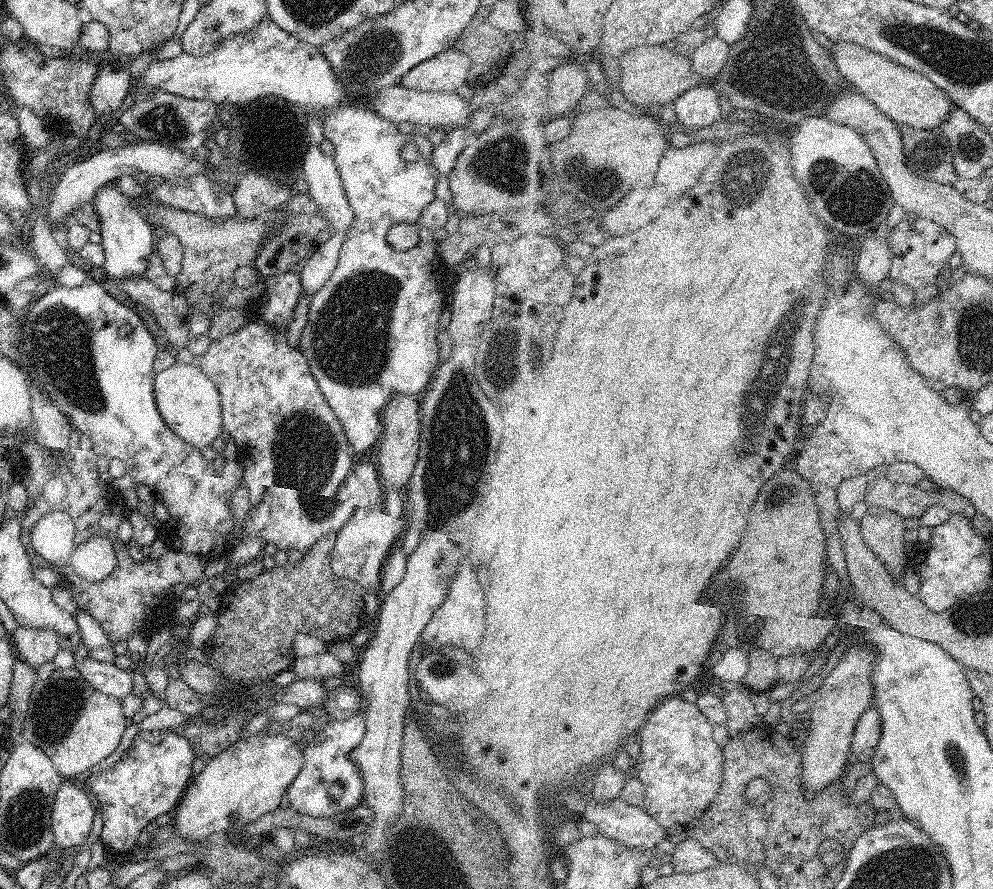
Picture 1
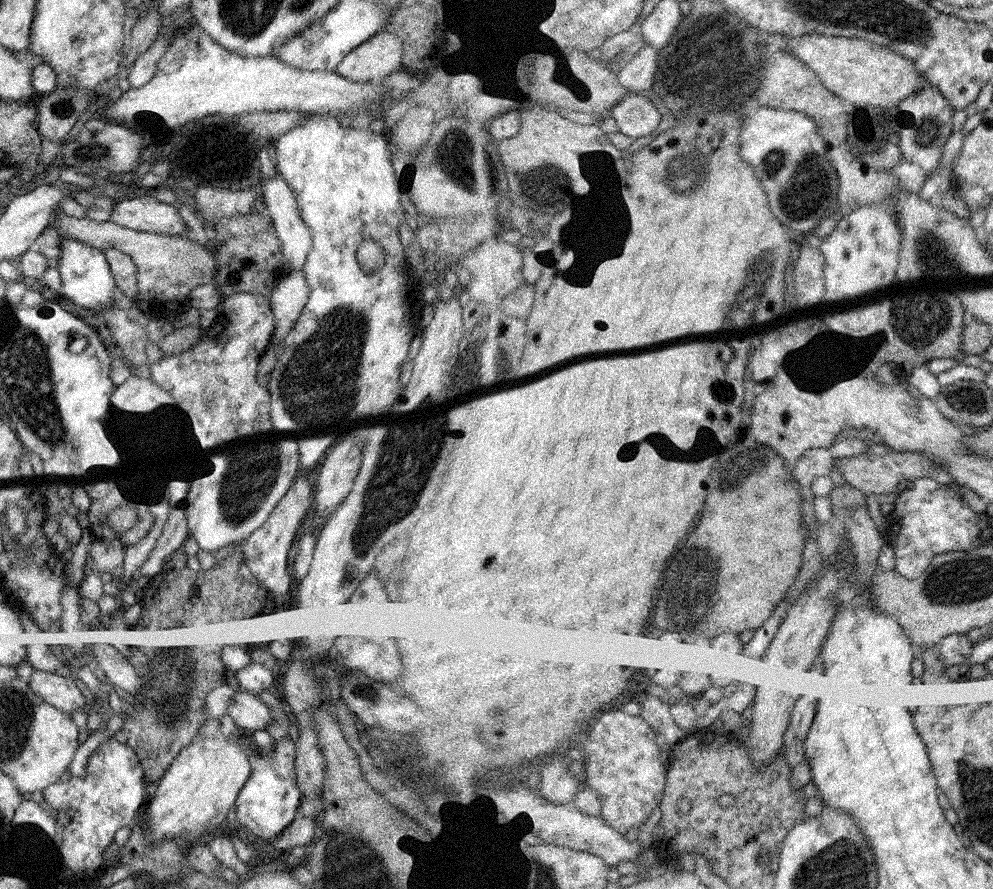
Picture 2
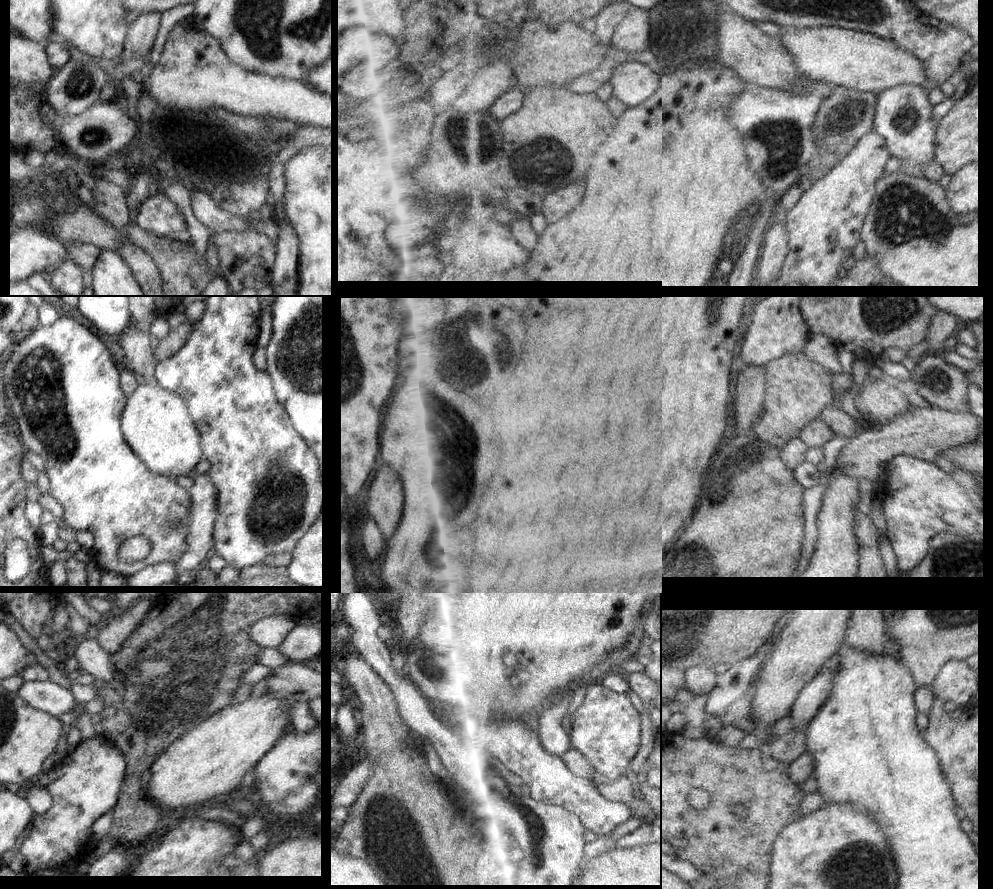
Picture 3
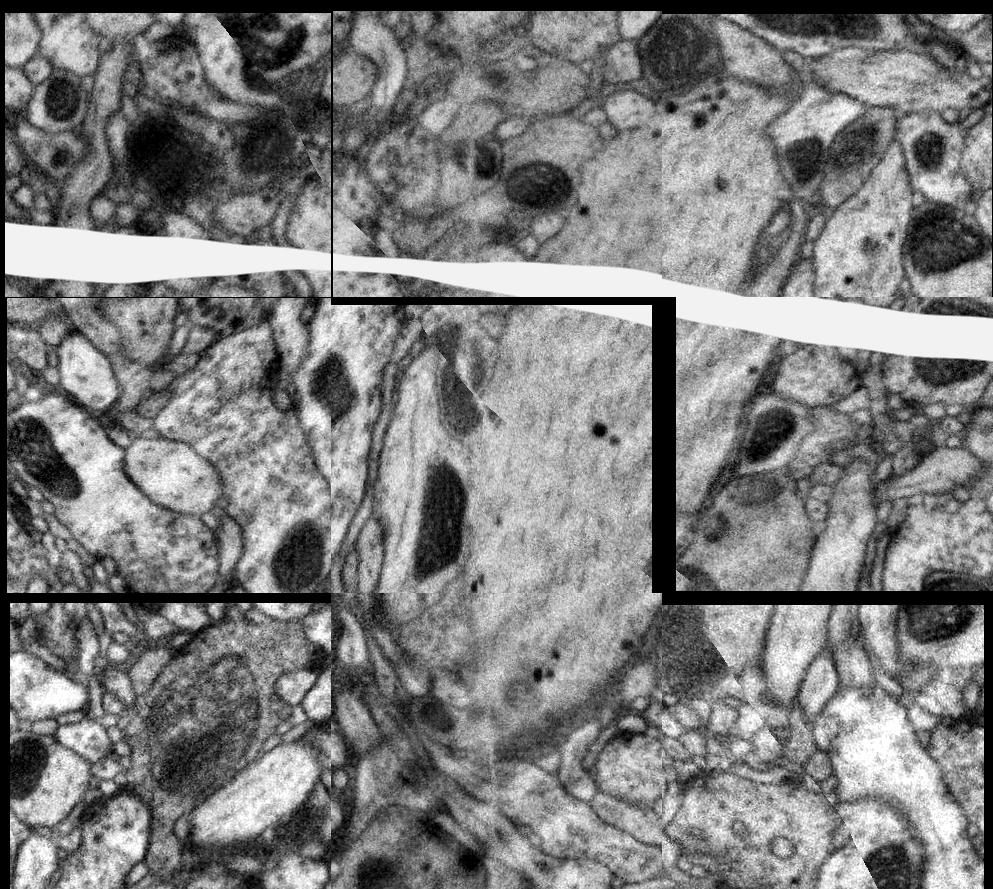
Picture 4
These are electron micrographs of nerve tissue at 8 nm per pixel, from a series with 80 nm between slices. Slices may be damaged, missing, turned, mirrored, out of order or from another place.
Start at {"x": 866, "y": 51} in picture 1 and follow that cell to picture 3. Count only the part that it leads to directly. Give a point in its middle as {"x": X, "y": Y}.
{"x": 850, "y": 59}

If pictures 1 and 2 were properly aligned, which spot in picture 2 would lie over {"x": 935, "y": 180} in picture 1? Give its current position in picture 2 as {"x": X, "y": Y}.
{"x": 882, "y": 162}

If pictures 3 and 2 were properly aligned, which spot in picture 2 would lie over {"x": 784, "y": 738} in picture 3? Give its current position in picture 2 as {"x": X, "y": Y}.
{"x": 791, "y": 734}

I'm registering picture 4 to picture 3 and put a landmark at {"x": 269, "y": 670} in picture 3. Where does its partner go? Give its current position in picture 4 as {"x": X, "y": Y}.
{"x": 282, "y": 730}

